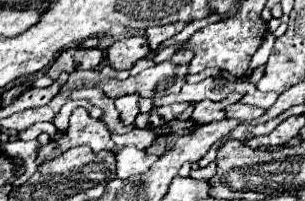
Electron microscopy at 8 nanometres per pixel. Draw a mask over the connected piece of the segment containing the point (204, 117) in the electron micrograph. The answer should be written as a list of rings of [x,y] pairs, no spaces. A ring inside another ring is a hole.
[[[232,94],[230,98],[226,98],[226,100],[222,100],[222,102],[212,102],[212,100],[202,100],[202,102],[198,102],[198,104],[194,106],[194,112],[192,112],[192,122],[194,122],[194,126],[192,126],[190,130],[198,128],[198,126],[204,126],[204,124],[208,124],[208,122],[214,122],[214,120],[222,120],[222,118],[224,118],[224,108],[226,108],[228,104],[232,104],[232,102],[238,102],[240,98],[242,98],[240,94]]]

